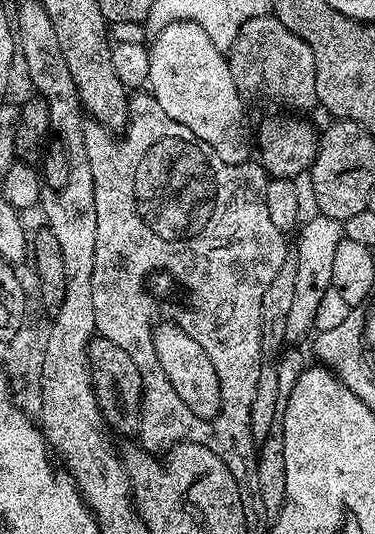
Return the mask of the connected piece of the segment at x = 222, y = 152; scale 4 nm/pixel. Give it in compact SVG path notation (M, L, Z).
M177 21L162 27L149 43L149 94L155 98L157 105L173 117L173 121L181 121L185 129L193 132L193 137L205 141L217 157L226 163L245 163L253 155L253 131L247 128L247 111L245 100L233 85L233 73L227 64L227 55L213 45L209 33L201 29L201 25L189 21Z

